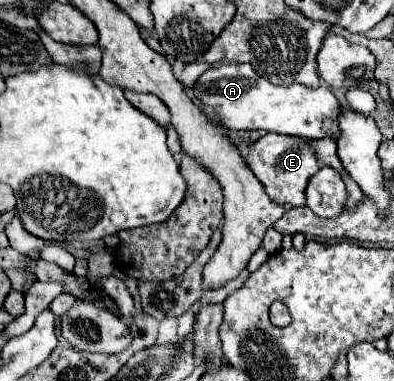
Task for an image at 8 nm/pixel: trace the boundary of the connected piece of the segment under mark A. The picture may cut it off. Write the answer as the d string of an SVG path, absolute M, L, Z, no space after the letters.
M222 64L204 72L192 88L192 94L204 106L214 108L218 118L230 130L264 130L288 136L302 136L308 140L340 138L338 118L342 106L328 86L276 86L258 76L250 64Z

